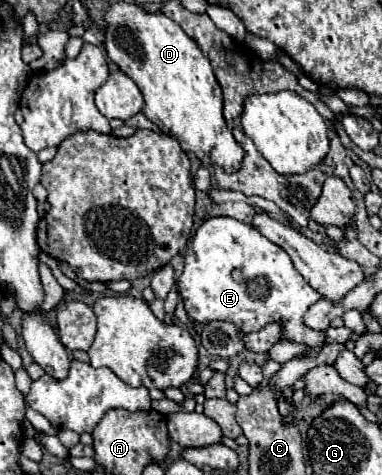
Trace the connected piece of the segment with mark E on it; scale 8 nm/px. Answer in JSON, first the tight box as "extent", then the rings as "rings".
{"extent":[177,216,323,356],"rings":[[[213,216],[207,218],[195,232],[189,250],[185,252],[185,270],[177,280],[179,295],[185,302],[187,314],[197,322],[213,322],[213,320],[231,320],[245,334],[261,330],[267,322],[283,324],[283,340],[305,342],[311,346],[307,356],[315,356],[323,346],[323,332],[315,332],[303,324],[305,310],[321,300],[321,294],[315,292],[303,276],[295,270],[289,254],[279,250],[271,240],[267,240],[259,230],[247,226],[229,216]]]}

